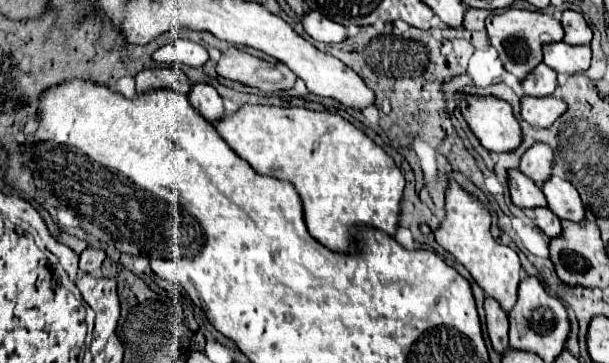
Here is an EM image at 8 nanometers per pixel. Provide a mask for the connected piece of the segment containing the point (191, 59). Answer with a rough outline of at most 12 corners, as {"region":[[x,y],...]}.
{"region":[[177,39],[153,53],[155,63],[203,67],[207,51]]}

